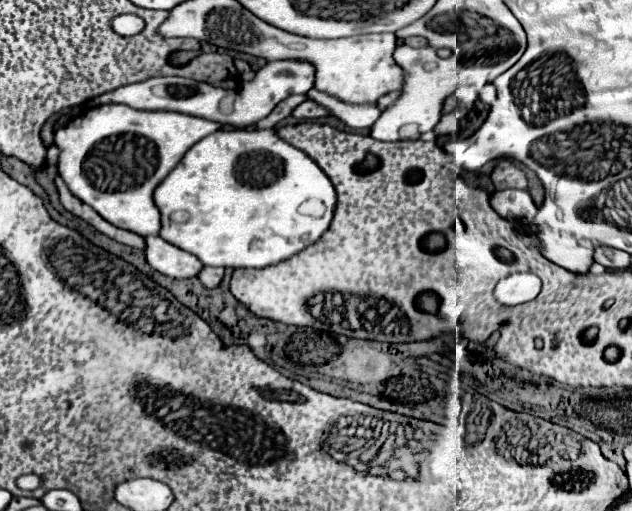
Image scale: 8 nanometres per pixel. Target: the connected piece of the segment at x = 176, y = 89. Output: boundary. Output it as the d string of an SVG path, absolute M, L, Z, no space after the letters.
M276 60L276 62L268 62L264 68L260 68L252 80L242 82L234 94L232 94L232 90L216 88L206 82L166 76L166 78L150 78L144 82L120 86L112 92L106 92L106 94L94 98L90 104L98 106L98 104L120 102L120 104L128 104L136 110L174 110L174 112L214 120L224 126L248 128L248 126L256 124L258 120L262 120L264 116L268 116L290 94L306 94L308 90L312 90L314 78L316 78L314 66L310 62Z

